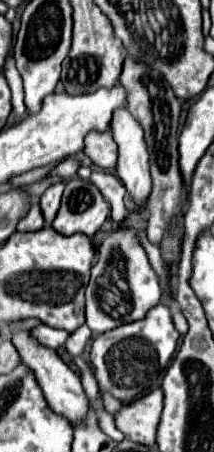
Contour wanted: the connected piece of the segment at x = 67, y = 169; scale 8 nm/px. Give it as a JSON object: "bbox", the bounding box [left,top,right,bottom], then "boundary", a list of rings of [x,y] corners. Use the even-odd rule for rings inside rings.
{"bbox":[51,159,81,181],"boundary":[[[65,159],[61,165],[57,165],[53,171],[51,171],[51,175],[61,175],[65,181],[69,179],[69,177],[75,177],[77,175],[77,169],[81,167],[81,161],[79,159]]]}

